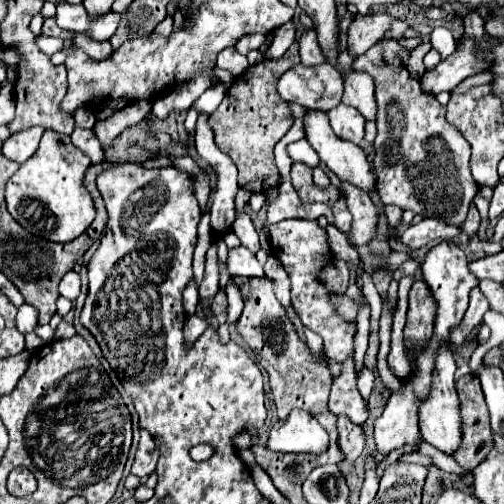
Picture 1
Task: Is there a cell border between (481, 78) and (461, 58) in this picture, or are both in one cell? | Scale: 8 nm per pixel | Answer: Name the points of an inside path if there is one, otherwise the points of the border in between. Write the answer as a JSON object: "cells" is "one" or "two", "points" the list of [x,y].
{"cells":"two","points":[[451,93],[452,90],[466,78],[487,71]]}

